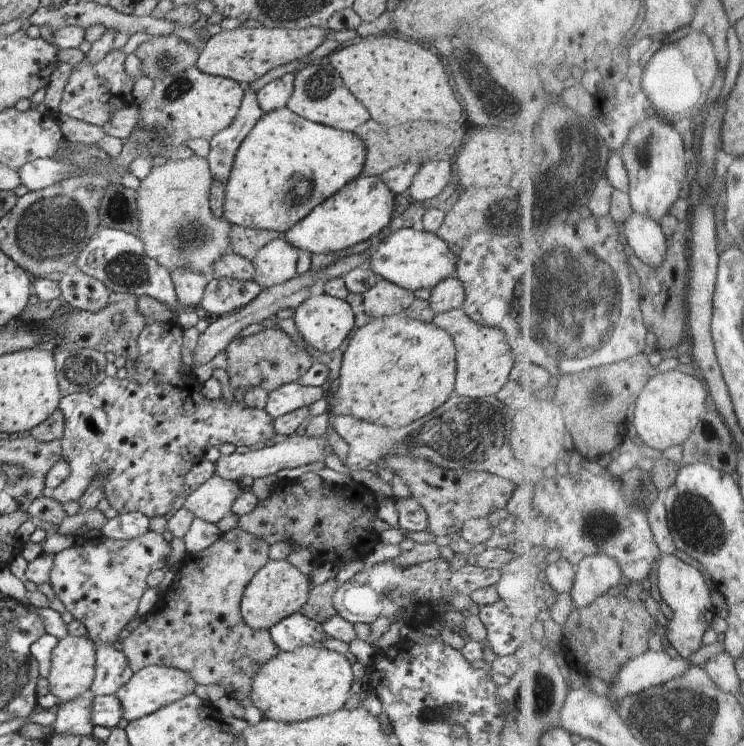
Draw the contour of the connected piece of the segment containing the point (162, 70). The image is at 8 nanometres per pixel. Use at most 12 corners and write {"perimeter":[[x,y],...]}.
{"perimeter":[[174,33],[134,53],[152,81],[194,67],[200,55]]}

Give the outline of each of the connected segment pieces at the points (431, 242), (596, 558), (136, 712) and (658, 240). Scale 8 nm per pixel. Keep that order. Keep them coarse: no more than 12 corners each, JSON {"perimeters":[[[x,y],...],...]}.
{"perimeters":[[[402,228],[366,266],[412,292],[454,276],[436,233]],[[608,554],[579,566],[574,608],[594,605],[625,577]],[[151,665],[115,696],[130,722],[193,694],[183,671]],[[634,212],[625,241],[650,267],[662,266],[669,237],[662,224]]]}

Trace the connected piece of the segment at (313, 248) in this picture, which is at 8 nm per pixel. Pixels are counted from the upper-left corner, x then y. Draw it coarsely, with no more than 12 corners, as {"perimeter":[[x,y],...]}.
{"perimeter":[[361,175],[288,228],[300,251],[340,252],[392,221],[395,196]]}

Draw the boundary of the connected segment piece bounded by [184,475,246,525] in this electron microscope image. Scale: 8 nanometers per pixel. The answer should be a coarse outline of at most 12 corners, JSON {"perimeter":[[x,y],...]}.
{"perimeter":[[212,476],[186,498],[195,518],[216,525],[245,489]]}

